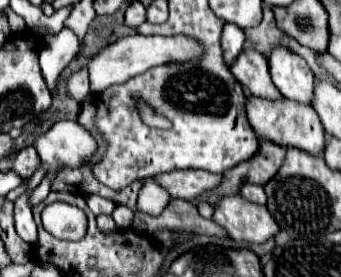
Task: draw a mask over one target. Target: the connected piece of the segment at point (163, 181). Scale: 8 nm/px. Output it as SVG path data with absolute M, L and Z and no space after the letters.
M173 170L165 174L157 174L155 182L163 186L171 198L195 200L203 190L209 190L221 182L221 174L213 174L207 170Z

